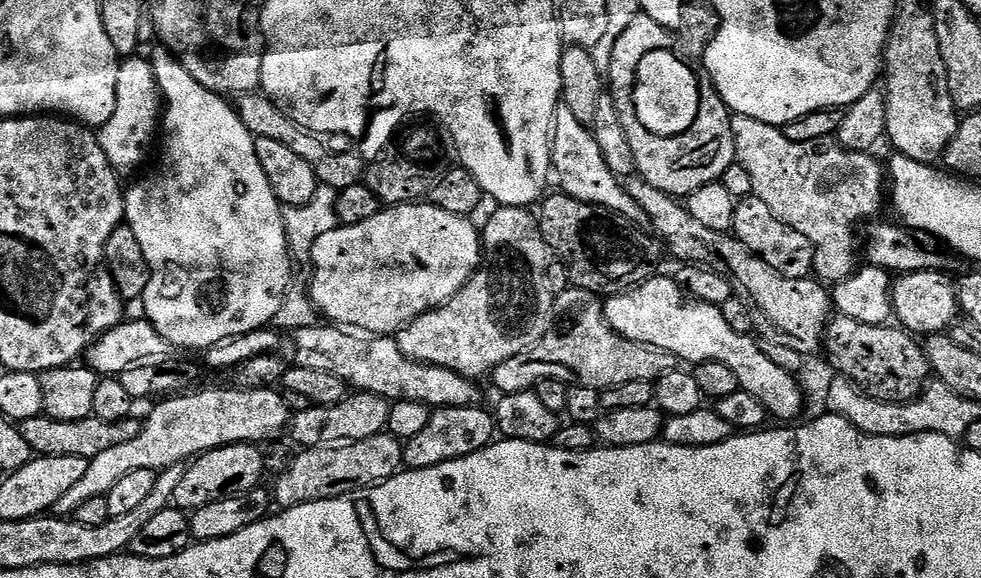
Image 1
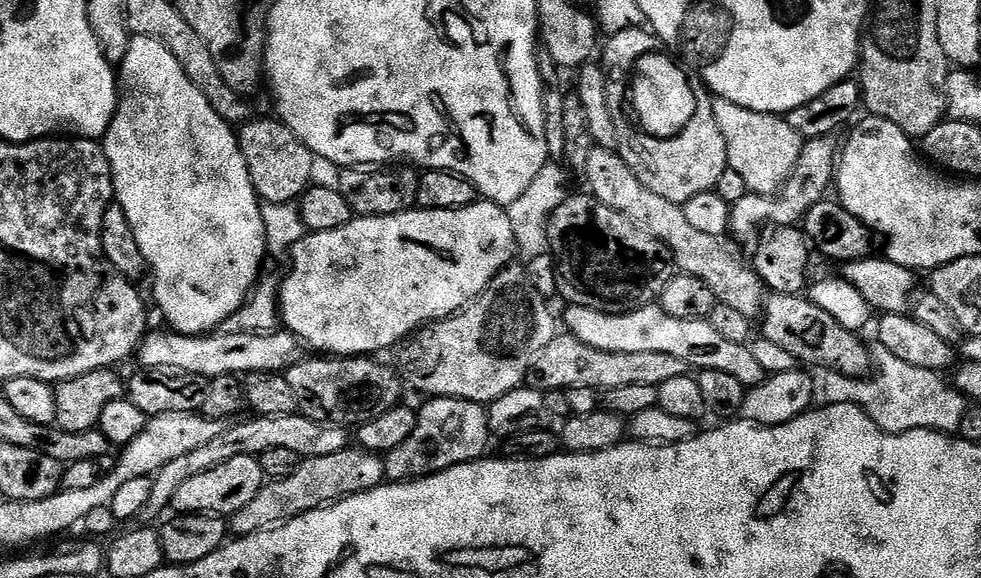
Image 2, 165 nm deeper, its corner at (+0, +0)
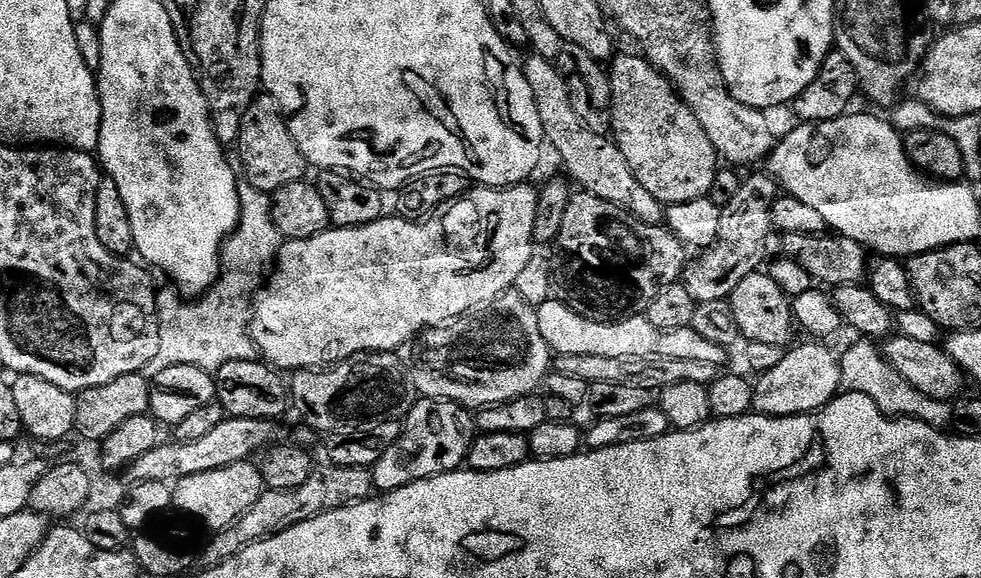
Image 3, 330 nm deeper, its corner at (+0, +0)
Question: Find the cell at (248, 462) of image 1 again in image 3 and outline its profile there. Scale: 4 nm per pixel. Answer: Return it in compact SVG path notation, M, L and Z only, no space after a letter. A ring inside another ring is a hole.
M243 460L218 470L206 470L206 474L190 474L190 478L175 481L172 488L172 502L175 511L185 512L196 520L201 520L211 530L228 528L265 491L259 467L252 460Z

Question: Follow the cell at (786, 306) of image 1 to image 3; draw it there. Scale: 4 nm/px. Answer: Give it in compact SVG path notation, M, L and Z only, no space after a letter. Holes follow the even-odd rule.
M532 54L529 57L529 60L526 62L523 61L522 64L524 77L526 78L526 82L530 82L530 90L534 94L534 106L538 106L538 118L542 118L544 139L550 145L550 148L552 144L553 150L560 155L560 160L564 163L565 170L569 172L567 175L573 181L576 179L583 191L594 194L598 198L602 198L622 210L631 212L632 215L637 216L642 222L663 225L666 220L665 205L661 204L658 198L654 198L654 194L650 194L650 190L646 190L642 186L642 182L638 182L638 178L634 178L634 174L630 170L626 158L622 158L622 154L615 142L609 139L607 135L590 130L582 122L582 118L578 118L578 114L574 114L574 106L570 102L570 90L566 90L566 82L559 68L556 67L553 61L542 58L541 56Z

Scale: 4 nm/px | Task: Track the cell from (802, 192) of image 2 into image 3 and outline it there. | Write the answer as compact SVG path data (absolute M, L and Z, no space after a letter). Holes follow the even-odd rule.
M771 175L752 176L743 181L738 195L720 209L720 235L714 246L703 249L699 253L700 260L685 263L682 269L682 283L686 294L697 305L706 302L727 301L733 290L750 273L761 267L760 255L764 252L764 239L773 235L772 203L778 195L778 185Z

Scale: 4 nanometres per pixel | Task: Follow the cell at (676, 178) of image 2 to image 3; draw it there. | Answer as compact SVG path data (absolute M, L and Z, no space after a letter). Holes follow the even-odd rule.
M619 56L610 64L610 132L634 178L638 178L638 182L642 182L642 186L665 206L705 199L710 186L714 186L718 157L706 130L702 130L702 122L694 118L668 77L651 59Z

